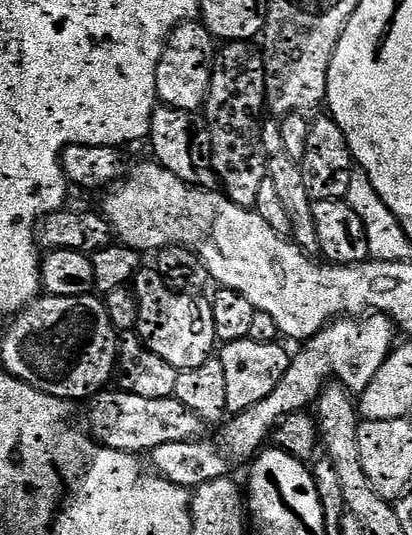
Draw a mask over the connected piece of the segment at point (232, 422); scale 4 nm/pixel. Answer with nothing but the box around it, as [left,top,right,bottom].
[151,312,395,488]

